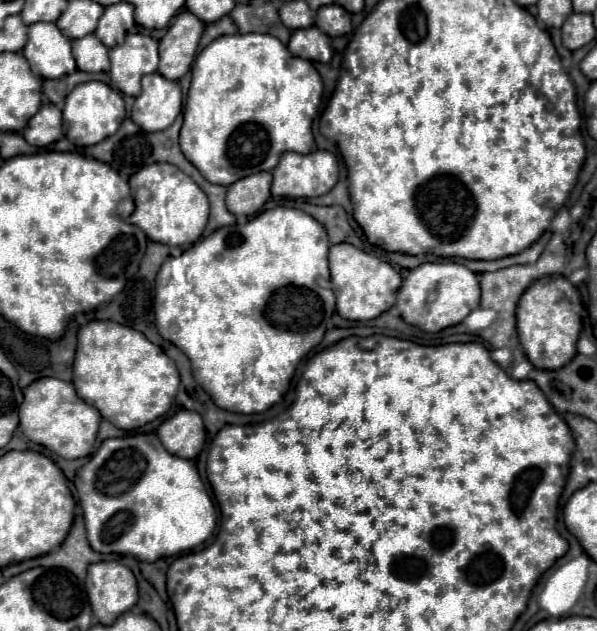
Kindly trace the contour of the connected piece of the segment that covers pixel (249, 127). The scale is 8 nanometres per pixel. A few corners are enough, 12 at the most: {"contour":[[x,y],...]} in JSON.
{"contour":[[271,34],[193,64],[179,136],[213,184],[309,154],[323,82]]}

